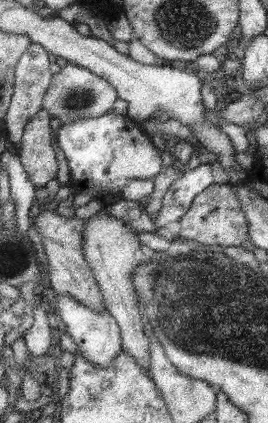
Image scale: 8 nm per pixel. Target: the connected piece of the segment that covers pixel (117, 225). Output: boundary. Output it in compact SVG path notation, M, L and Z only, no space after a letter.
M103 208L84 221L82 251L101 289L105 310L116 320L120 328L122 350L125 350L125 354L129 355L146 375L149 375L150 339L146 335L143 313L137 303L131 279L132 270L140 263L136 259L140 243L134 236L132 228L122 220L108 216L106 212L102 214L102 211Z

